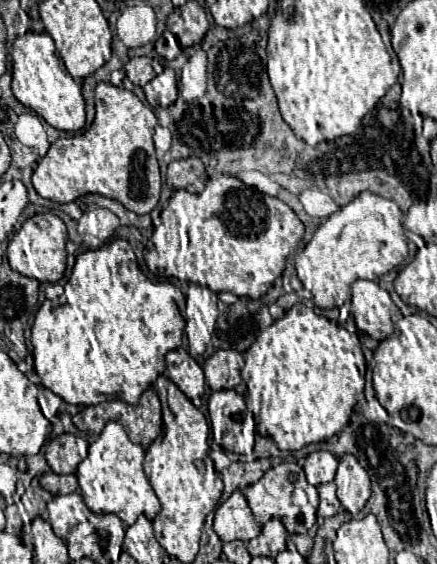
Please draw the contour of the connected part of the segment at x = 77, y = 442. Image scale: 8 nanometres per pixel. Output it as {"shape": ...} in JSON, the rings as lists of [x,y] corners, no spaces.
{"shape":[[[62,433],[58,437],[54,437],[48,445],[46,445],[46,461],[52,467],[54,473],[74,473],[78,463],[83,461],[88,455],[89,444],[81,437],[72,433]]]}

